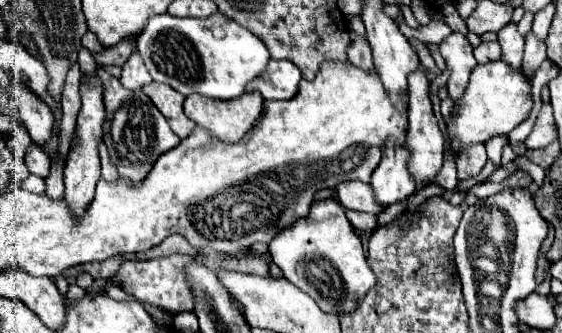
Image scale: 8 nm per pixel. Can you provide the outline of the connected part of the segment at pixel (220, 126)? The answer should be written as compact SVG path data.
M257 91L243 93L239 99L231 99L231 101L209 99L203 95L187 95L185 99L185 115L193 119L199 127L209 129L213 135L217 135L225 143L237 143L257 121L261 107L263 107L263 99L261 99L261 93Z

